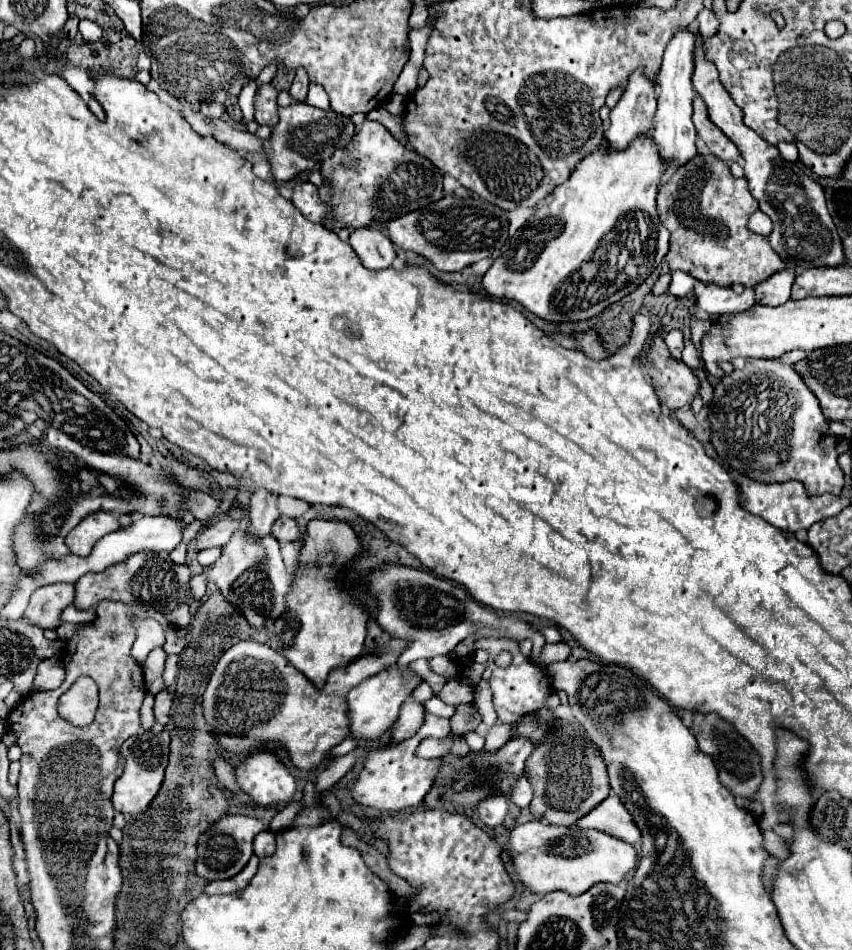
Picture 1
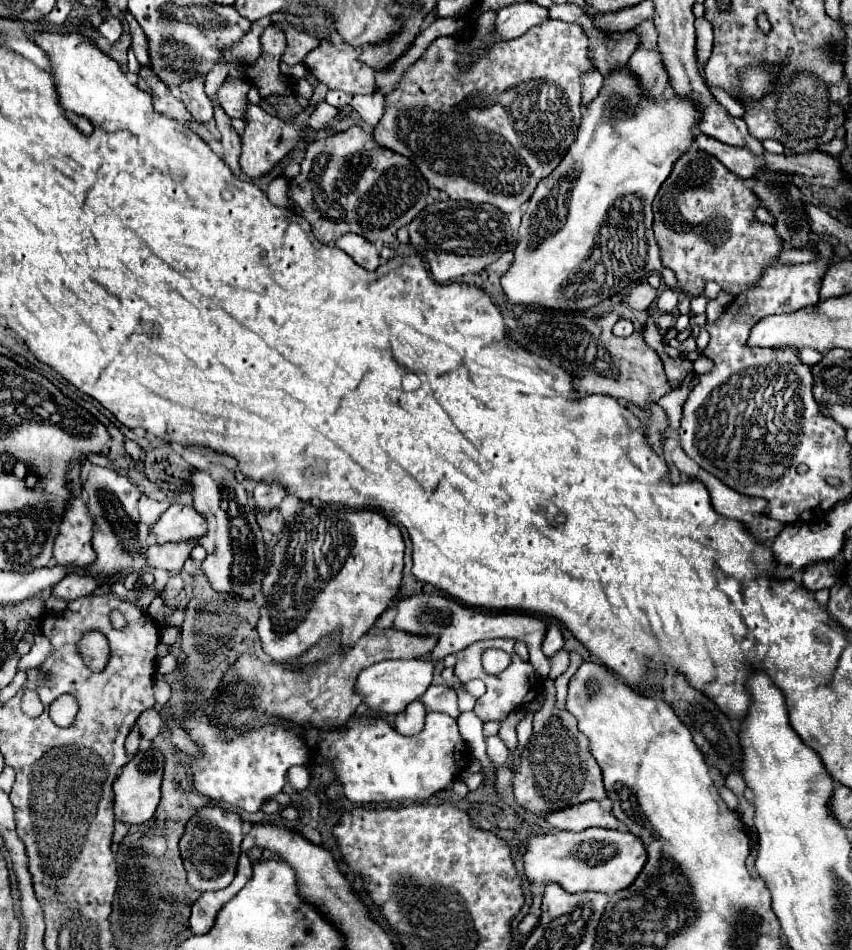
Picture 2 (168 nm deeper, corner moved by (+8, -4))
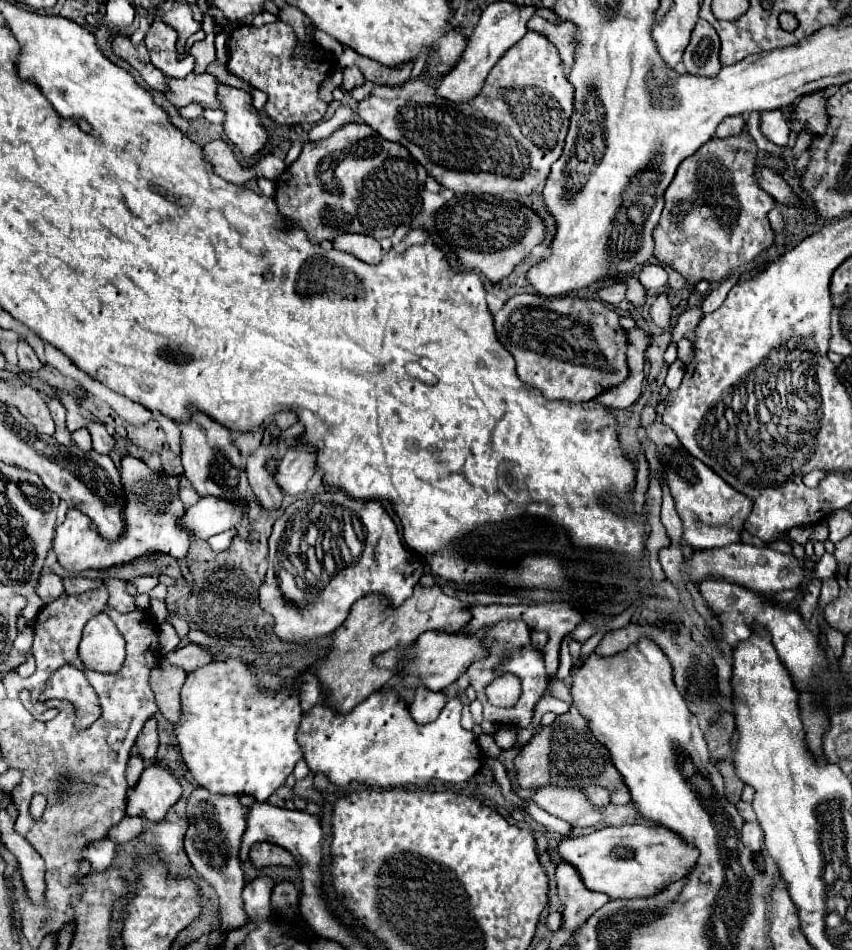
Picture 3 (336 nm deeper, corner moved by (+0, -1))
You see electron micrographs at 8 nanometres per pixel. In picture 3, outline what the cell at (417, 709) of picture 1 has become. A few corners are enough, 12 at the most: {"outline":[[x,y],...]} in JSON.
{"outline":[[418,688],[408,712],[416,724],[432,722],[444,692]]}

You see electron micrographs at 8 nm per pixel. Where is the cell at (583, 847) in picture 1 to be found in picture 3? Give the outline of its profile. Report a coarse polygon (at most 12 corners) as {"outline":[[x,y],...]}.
{"outline":[[608,826],[556,852],[588,890],[652,896],[698,850],[668,828]]}

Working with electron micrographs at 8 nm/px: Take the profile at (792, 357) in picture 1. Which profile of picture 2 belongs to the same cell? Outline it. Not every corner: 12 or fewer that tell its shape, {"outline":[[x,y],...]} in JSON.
{"outline":[[811,348],[799,351],[800,360],[806,365],[821,361],[822,354]]}

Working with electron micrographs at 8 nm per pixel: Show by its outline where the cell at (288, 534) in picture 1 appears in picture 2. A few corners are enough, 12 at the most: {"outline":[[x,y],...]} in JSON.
{"outline":[[278,509],[258,511],[256,521],[270,533],[284,529],[284,517]]}

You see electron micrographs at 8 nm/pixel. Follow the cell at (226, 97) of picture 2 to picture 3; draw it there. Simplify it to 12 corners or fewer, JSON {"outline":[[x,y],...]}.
{"outline":[[212,74],[172,78],[168,98],[176,108],[198,102],[222,108]]}

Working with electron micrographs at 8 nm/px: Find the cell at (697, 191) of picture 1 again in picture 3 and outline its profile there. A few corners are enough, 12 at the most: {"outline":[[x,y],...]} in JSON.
{"outline":[[748,132],[678,166],[654,256],[692,286],[776,244]]}

